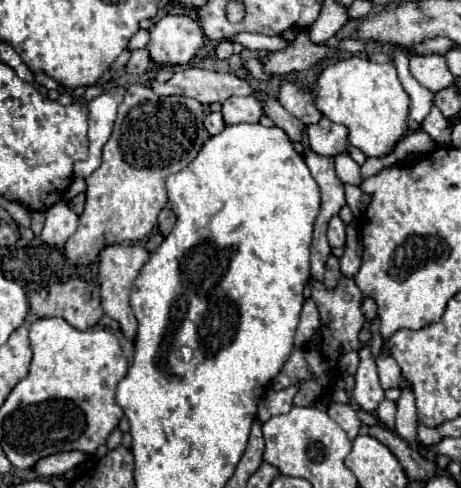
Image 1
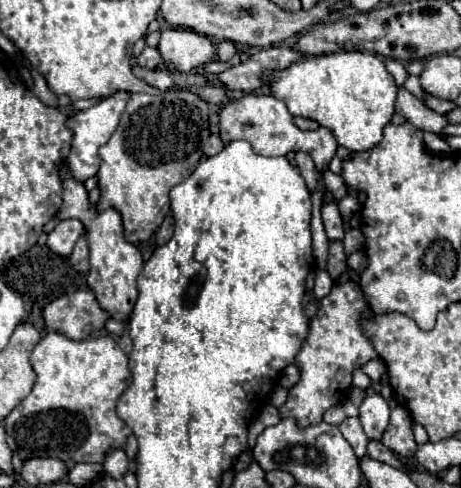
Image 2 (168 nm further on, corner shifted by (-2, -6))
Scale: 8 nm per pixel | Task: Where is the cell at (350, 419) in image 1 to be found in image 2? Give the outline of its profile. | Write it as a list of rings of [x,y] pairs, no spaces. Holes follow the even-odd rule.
[[[348,417],[348,419],[344,419],[342,425],[340,425],[340,431],[342,431],[344,439],[352,445],[356,457],[362,459],[362,457],[366,455],[368,437],[366,437],[366,433],[364,433],[364,429],[362,429],[360,419],[358,419],[358,417]]]

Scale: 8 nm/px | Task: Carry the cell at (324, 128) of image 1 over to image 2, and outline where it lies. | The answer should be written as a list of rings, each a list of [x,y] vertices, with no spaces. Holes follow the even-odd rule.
[[[252,93],[244,95],[242,99],[230,101],[220,109],[220,139],[224,145],[244,139],[254,147],[254,151],[258,151],[258,155],[288,155],[290,151],[304,151],[314,159],[318,171],[328,167],[330,159],[336,155],[338,149],[338,143],[328,129],[320,127],[318,131],[302,131],[294,125],[286,103],[272,95]]]

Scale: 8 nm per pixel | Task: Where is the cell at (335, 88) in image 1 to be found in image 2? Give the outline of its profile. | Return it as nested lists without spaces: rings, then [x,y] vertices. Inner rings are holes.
[[[342,51],[330,55],[302,57],[282,71],[264,71],[260,79],[270,87],[270,93],[274,97],[282,99],[288,105],[294,117],[314,119],[318,125],[330,129],[336,141],[350,151],[368,151],[378,145],[382,139],[384,125],[390,123],[390,117],[394,115],[394,103],[398,93],[394,77],[386,71],[384,61],[380,61],[374,53],[368,51]]]

